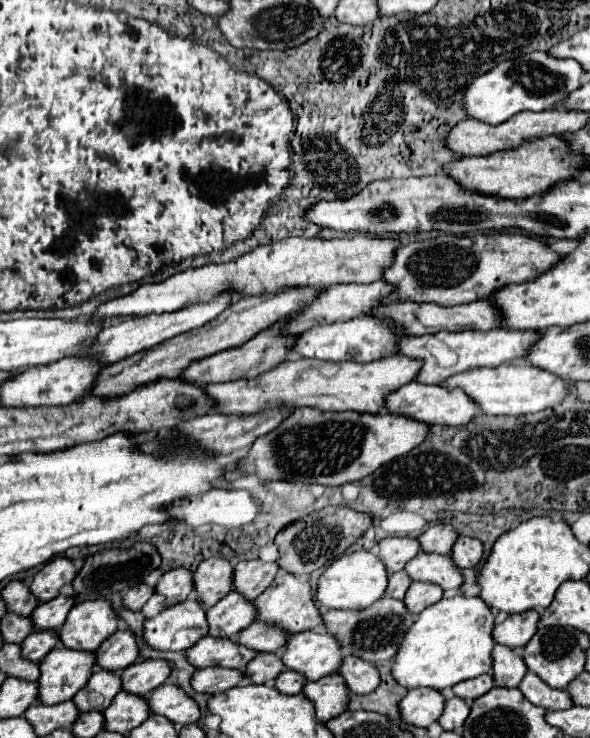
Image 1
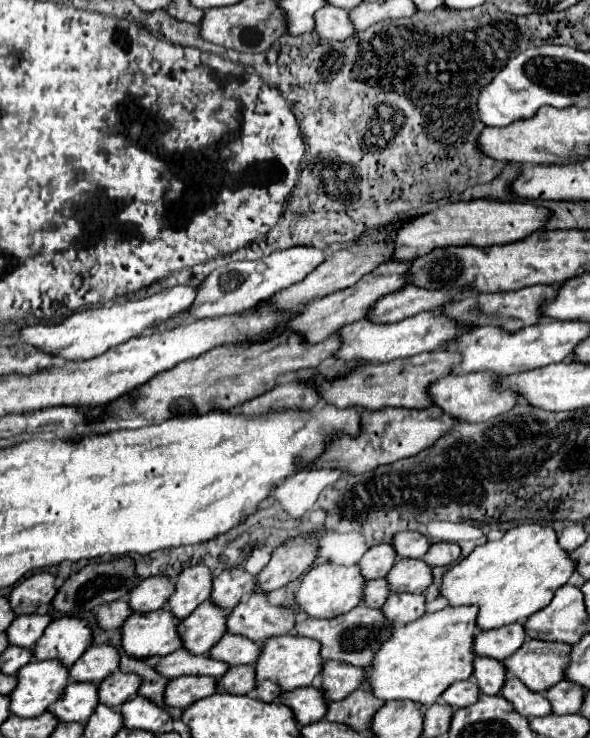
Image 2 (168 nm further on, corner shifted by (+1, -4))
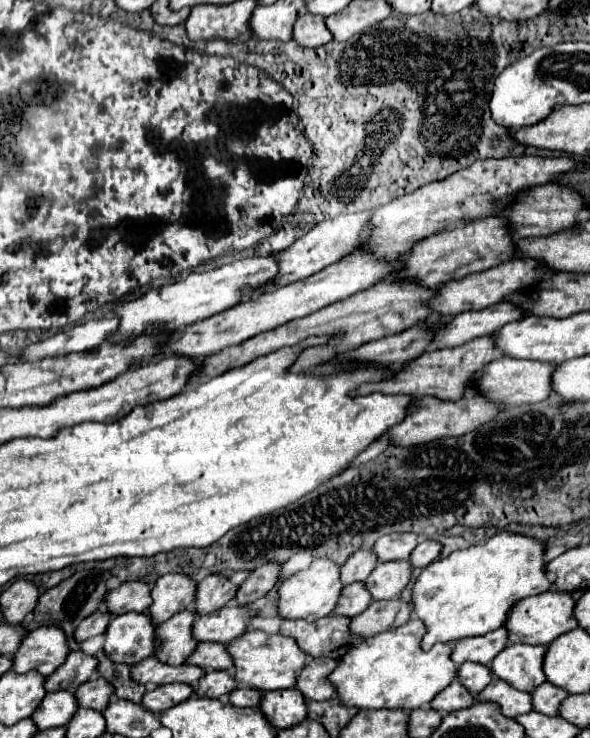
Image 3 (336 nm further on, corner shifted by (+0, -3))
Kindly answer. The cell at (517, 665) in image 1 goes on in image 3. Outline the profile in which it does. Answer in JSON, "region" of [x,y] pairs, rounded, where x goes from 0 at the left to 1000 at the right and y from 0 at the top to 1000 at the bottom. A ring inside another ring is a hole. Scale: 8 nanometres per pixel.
{"region":[[[785,898],[778,907],[775,907],[775,920],[798,936],[798,939],[815,939],[836,920],[832,909],[825,901],[815,901],[815,898]]]}

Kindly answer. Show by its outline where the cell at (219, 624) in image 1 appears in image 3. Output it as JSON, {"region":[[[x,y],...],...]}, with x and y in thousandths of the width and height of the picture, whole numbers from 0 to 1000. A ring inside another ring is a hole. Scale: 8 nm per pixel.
{"region":[[[307,828],[266,850],[263,890],[286,901],[307,901],[334,879],[337,869],[327,863],[331,828]]]}

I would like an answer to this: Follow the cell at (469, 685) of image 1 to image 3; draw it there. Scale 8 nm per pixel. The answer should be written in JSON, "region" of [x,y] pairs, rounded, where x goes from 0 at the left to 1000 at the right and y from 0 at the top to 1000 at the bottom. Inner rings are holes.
{"region":[[[771,920],[761,931],[754,931],[731,953],[734,961],[741,963],[775,963],[775,961],[788,961],[788,958],[798,958],[805,953],[805,944],[788,934],[781,931],[781,925]]]}

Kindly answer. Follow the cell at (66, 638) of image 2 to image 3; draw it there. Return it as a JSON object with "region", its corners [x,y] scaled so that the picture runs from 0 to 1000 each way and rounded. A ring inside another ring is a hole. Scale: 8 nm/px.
{"region":[[[69,847],[42,863],[36,877],[22,888],[22,907],[29,912],[63,907],[80,917],[107,901],[114,888],[117,874],[110,855],[97,847]]]}

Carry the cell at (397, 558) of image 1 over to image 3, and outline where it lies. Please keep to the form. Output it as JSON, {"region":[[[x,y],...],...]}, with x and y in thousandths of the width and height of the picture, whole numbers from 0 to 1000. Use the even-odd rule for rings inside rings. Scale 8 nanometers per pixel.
{"region":[[[608,744],[578,768],[578,787],[585,793],[602,790],[602,787],[619,787],[629,779],[629,774],[639,768],[639,763],[642,763],[642,757],[639,757],[636,747]]]}

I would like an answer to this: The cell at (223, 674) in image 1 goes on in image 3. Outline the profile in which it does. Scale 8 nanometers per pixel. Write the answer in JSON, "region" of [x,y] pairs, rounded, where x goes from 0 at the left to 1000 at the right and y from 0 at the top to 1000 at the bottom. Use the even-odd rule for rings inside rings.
{"region":[[[283,925],[283,928],[263,931],[259,936],[249,936],[239,955],[249,958],[253,963],[280,963],[280,961],[290,961],[290,958],[310,953],[327,939],[331,939],[331,934],[324,928]]]}

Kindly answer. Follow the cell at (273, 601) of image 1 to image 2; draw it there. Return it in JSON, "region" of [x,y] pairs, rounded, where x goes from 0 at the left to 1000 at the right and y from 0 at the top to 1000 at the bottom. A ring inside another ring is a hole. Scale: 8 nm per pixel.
{"region":[[[427,802],[424,813],[410,813],[390,827],[383,840],[386,859],[407,859],[434,873],[444,873],[458,862],[485,859],[498,851],[498,827],[481,821],[461,821],[447,802]]]}

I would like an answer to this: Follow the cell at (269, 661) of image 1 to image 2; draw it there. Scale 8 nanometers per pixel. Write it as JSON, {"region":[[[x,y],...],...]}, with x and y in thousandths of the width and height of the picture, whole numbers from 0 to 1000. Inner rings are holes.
{"region":[[[390,902],[386,911],[369,921],[369,932],[386,940],[424,940],[434,924],[427,921],[427,902]]]}

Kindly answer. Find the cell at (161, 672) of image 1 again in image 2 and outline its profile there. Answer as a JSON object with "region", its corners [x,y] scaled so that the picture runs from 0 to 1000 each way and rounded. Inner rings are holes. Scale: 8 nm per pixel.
{"region":[[[197,908],[166,927],[166,951],[186,959],[203,959],[217,946],[231,943],[234,930],[237,930],[237,916]]]}

